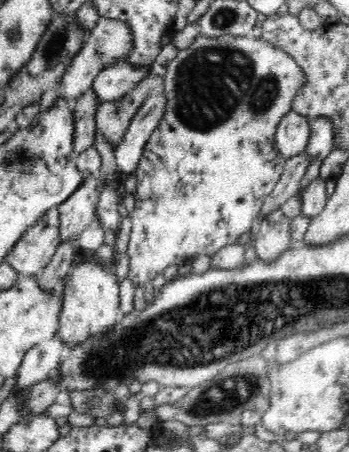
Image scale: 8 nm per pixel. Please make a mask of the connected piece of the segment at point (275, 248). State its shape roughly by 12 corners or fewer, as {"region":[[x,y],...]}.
{"region":[[282,208],[255,230],[257,258],[272,262],[291,244],[290,219]]}

